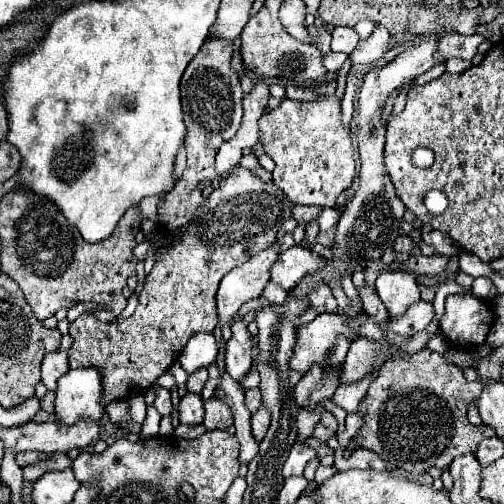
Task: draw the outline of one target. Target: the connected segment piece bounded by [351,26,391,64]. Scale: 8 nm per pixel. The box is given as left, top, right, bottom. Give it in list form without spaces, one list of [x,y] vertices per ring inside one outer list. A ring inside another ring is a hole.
[[[377,26],[375,32],[367,40],[361,40],[357,44],[355,52],[351,54],[353,64],[369,64],[381,58],[389,50],[389,40],[391,40],[391,34],[385,28]]]

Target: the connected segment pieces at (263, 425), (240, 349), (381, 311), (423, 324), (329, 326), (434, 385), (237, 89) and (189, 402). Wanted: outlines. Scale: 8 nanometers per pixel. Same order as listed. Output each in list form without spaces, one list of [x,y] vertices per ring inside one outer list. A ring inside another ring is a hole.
[[[263,406],[251,416],[251,434],[253,434],[253,438],[255,438],[257,442],[263,440],[265,432],[267,432],[267,428],[269,428],[269,420],[271,420],[271,414],[269,414],[267,408],[263,408]]]
[[[237,320],[233,326],[233,336],[227,340],[227,356],[225,356],[225,366],[227,374],[233,380],[241,380],[249,370],[251,370],[251,334],[247,330],[247,324]]]
[[[365,286],[365,288],[359,288],[359,294],[361,294],[361,302],[363,302],[363,312],[365,314],[375,318],[377,324],[383,324],[383,322],[389,320],[389,312],[383,306],[383,302],[379,300],[377,292],[373,292],[369,286]]]
[[[419,300],[417,304],[413,304],[405,316],[401,316],[401,320],[389,320],[389,326],[395,334],[401,336],[413,336],[417,332],[423,332],[435,318],[435,308],[431,302]]]
[[[319,314],[309,324],[301,324],[289,368],[305,374],[313,362],[325,362],[329,350],[335,346],[337,334],[347,334],[351,340],[357,338],[355,326],[347,326],[339,314]]]
[[[429,348],[413,354],[411,358],[389,358],[381,366],[379,376],[371,382],[367,396],[361,400],[359,410],[363,412],[365,424],[357,434],[359,444],[361,448],[373,450],[387,464],[401,468],[409,474],[423,474],[431,466],[445,468],[457,456],[475,454],[481,440],[495,436],[493,428],[473,426],[467,420],[467,408],[473,400],[479,398],[479,392],[481,392],[479,382],[467,382],[459,366],[447,362],[443,354],[431,352]]]
[[[207,40],[199,54],[189,62],[181,78],[181,102],[187,124],[187,168],[177,180],[175,188],[163,196],[157,208],[157,222],[167,230],[177,230],[185,226],[199,206],[205,204],[207,192],[201,184],[211,188],[219,186],[219,176],[215,172],[215,154],[221,144],[235,136],[243,116],[243,92],[237,74],[231,70],[231,42],[229,40]]]
[[[187,392],[179,402],[179,422],[181,424],[201,424],[203,422],[203,398],[201,394]]]

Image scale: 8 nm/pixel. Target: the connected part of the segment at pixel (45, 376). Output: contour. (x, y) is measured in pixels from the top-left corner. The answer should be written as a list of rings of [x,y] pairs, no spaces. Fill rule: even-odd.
[[[49,352],[41,362],[41,382],[47,386],[47,390],[57,390],[57,380],[69,370],[67,352]]]

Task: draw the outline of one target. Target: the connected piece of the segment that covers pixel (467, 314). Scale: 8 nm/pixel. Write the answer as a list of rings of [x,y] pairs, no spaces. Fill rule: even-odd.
[[[451,294],[439,328],[453,348],[477,348],[485,342],[493,320],[493,310],[485,300],[473,294]]]

